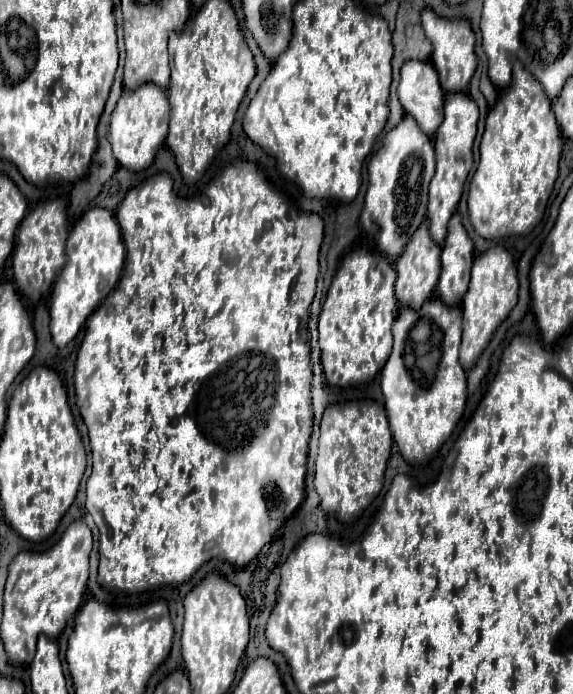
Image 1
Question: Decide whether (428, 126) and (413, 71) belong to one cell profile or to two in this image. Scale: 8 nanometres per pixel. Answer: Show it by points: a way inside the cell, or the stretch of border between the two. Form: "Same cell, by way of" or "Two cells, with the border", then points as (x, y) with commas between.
Same cell, by way of (427, 109), (415, 92)

